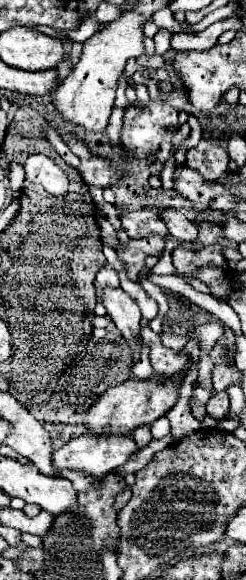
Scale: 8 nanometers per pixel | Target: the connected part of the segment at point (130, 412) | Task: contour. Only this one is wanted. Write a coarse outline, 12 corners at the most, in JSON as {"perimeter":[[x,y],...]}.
{"perimeter":[[184,370],[128,378],[84,416],[94,434],[130,434],[178,402]]}

